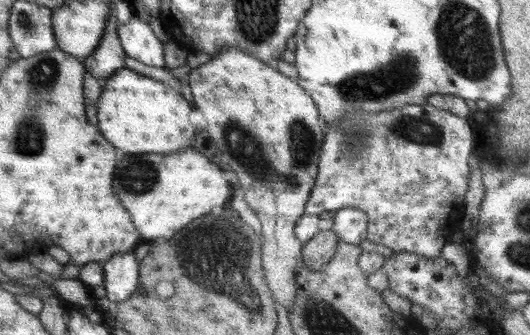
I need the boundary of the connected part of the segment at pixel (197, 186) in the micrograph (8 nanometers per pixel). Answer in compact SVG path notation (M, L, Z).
M186 148L168 155L124 156L118 160L112 181L113 194L121 206L130 213L141 242L172 238L194 218L212 212L214 208L228 209L233 186L218 164L210 162L196 148Z

